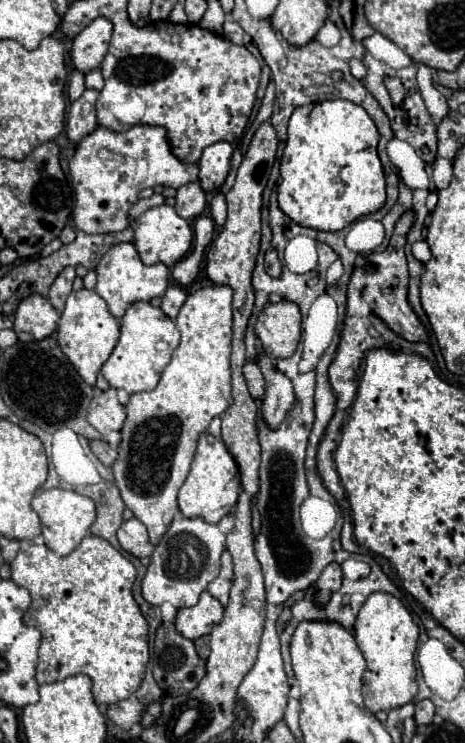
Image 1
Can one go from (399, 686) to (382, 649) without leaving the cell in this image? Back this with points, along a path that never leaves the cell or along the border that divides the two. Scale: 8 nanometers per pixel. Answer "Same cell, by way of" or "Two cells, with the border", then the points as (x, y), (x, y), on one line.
Same cell, by way of (393, 674)

